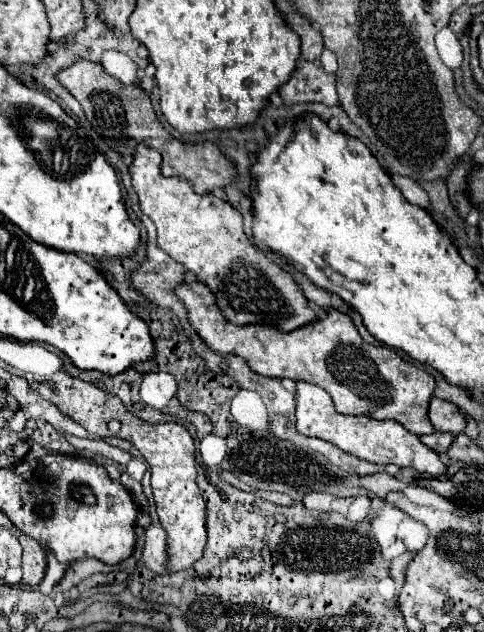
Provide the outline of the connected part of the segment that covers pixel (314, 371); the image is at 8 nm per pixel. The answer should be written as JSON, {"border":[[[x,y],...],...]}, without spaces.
{"border":[[[182,282],[172,292],[186,306],[192,328],[212,352],[222,356],[236,354],[262,376],[286,376],[312,382],[332,396],[340,414],[366,414],[376,420],[394,420],[416,436],[434,432],[428,420],[428,404],[436,388],[434,376],[390,348],[366,344],[344,312],[326,308],[322,318],[292,332],[282,332],[272,324],[228,324],[220,318],[222,314],[214,304],[214,296],[202,282]]]}

